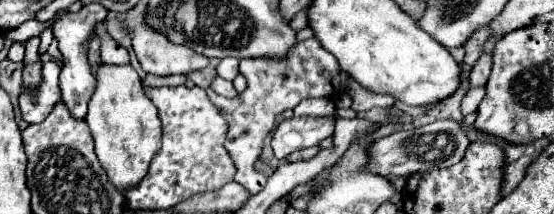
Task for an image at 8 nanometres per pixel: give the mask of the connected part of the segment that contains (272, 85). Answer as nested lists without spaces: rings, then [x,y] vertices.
[[[308,38],[304,42],[294,44],[288,50],[288,56],[282,60],[274,58],[244,58],[240,60],[240,74],[246,78],[248,86],[236,98],[224,98],[206,90],[210,102],[220,110],[226,118],[230,130],[226,138],[226,150],[234,158],[238,168],[236,182],[240,182],[250,194],[258,194],[264,186],[268,176],[256,168],[256,162],[262,156],[264,140],[272,132],[276,116],[284,110],[292,110],[304,98],[330,98],[330,80],[332,80],[332,98],[346,90],[350,74],[344,72],[336,58],[318,46],[318,40]]]

